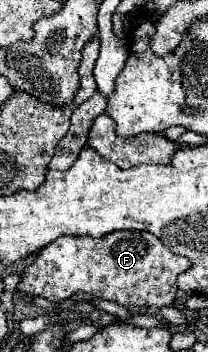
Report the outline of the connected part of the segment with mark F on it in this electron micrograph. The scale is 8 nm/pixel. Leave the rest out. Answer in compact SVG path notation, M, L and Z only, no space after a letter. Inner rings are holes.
M123 229L99 239L65 235L41 249L37 261L25 269L17 289L25 295L41 295L51 303L61 303L73 293L89 293L125 307L163 307L175 299L177 277L189 267L187 257L175 255L153 233Z

